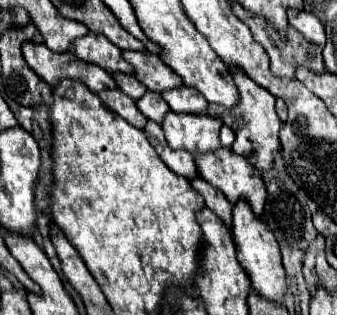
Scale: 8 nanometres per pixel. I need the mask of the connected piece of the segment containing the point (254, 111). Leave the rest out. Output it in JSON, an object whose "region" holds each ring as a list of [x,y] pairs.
{"region":[[[229,68],[231,76],[235,78],[235,86],[239,90],[239,106],[235,106],[235,110],[225,110],[225,106],[211,106],[207,108],[209,114],[219,116],[223,120],[223,124],[231,126],[231,130],[235,132],[235,142],[231,146],[231,150],[235,154],[245,156],[257,170],[265,172],[273,166],[273,152],[279,150],[279,128],[281,128],[281,120],[275,114],[275,98],[271,92],[267,92],[265,88],[261,88],[257,82],[253,82],[243,70],[239,68]]]}

